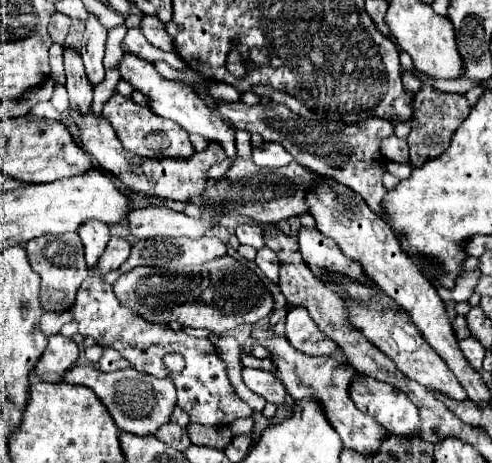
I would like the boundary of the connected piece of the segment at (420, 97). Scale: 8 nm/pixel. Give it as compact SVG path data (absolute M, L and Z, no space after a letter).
M423 84L421 90L415 94L413 106L415 106L415 116L411 120L413 128L411 128L411 134L409 134L407 140L419 140L419 148L415 144L415 148L411 148L411 152L413 152L411 156L415 156L413 166L417 166L417 164L423 166L427 160L433 160L433 158L441 156L449 148L451 136L457 132L461 122L469 116L471 104L465 98L465 94L445 94L445 92L435 90L429 84Z

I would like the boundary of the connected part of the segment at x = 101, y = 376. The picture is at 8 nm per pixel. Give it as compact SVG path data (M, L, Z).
M75 366L73 370L69 370L69 374L65 374L65 382L91 388L109 410L115 424L121 430L129 430L133 434L155 434L161 424L169 422L175 408L175 386L169 378L159 380L133 368L107 374L93 366Z

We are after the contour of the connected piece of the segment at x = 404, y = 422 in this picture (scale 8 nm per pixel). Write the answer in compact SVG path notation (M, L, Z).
M355 374L349 386L349 398L359 410L375 416L381 426L389 428L397 436L421 432L417 406L413 406L401 390L385 382Z

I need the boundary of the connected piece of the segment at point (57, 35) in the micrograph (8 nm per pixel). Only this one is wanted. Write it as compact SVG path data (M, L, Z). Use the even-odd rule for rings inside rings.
M53 14L51 22L49 22L49 34L53 38L53 42L59 42L63 44L65 42L65 36L69 32L69 24L71 24L71 18L65 16L65 14Z

